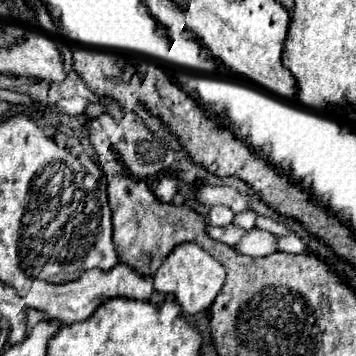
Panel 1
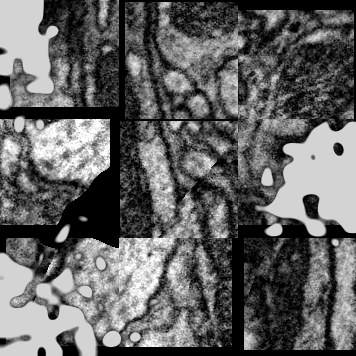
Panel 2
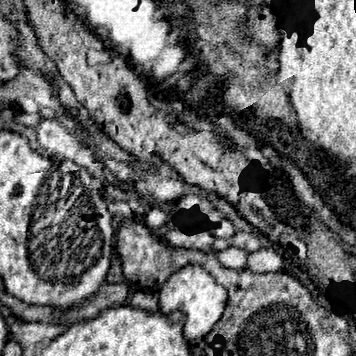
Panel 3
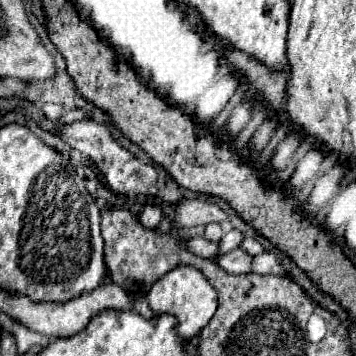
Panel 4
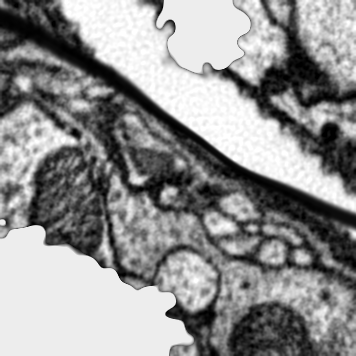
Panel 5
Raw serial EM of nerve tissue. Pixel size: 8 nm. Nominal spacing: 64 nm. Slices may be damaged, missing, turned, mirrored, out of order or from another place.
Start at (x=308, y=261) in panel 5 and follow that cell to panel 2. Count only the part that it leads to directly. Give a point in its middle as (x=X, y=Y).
(x=176, y=83)

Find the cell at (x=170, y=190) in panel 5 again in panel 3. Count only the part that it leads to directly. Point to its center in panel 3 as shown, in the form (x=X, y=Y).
(x=156, y=218)

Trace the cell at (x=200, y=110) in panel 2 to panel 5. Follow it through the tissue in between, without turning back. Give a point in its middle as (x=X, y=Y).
(x=273, y=252)

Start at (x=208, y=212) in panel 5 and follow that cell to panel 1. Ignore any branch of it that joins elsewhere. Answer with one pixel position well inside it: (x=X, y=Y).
(x=219, y=216)

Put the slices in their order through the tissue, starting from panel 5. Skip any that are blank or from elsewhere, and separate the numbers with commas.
5, 1, 4, 3, 2

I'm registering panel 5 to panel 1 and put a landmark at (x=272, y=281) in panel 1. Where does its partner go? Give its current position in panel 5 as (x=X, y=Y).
(x=268, y=294)

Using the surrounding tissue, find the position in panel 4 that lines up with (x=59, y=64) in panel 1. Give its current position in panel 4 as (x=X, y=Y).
(x=57, y=71)

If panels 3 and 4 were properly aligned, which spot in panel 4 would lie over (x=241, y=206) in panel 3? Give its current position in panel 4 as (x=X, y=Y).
(x=233, y=209)

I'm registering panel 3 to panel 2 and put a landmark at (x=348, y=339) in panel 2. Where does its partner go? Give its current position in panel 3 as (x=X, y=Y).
(x=31, y=64)

